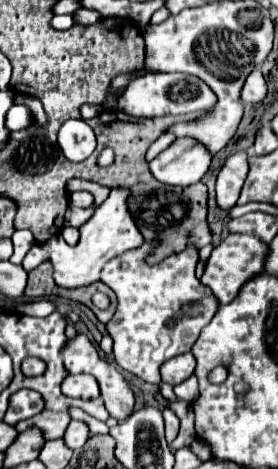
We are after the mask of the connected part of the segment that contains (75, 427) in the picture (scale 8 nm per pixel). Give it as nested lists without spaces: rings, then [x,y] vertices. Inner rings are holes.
[[[71,420],[71,424],[69,424],[63,440],[65,440],[65,444],[67,444],[69,448],[77,450],[77,448],[81,448],[81,446],[89,440],[89,436],[91,436],[91,434],[89,434],[89,426],[87,426],[85,422],[81,422],[81,420]]]

